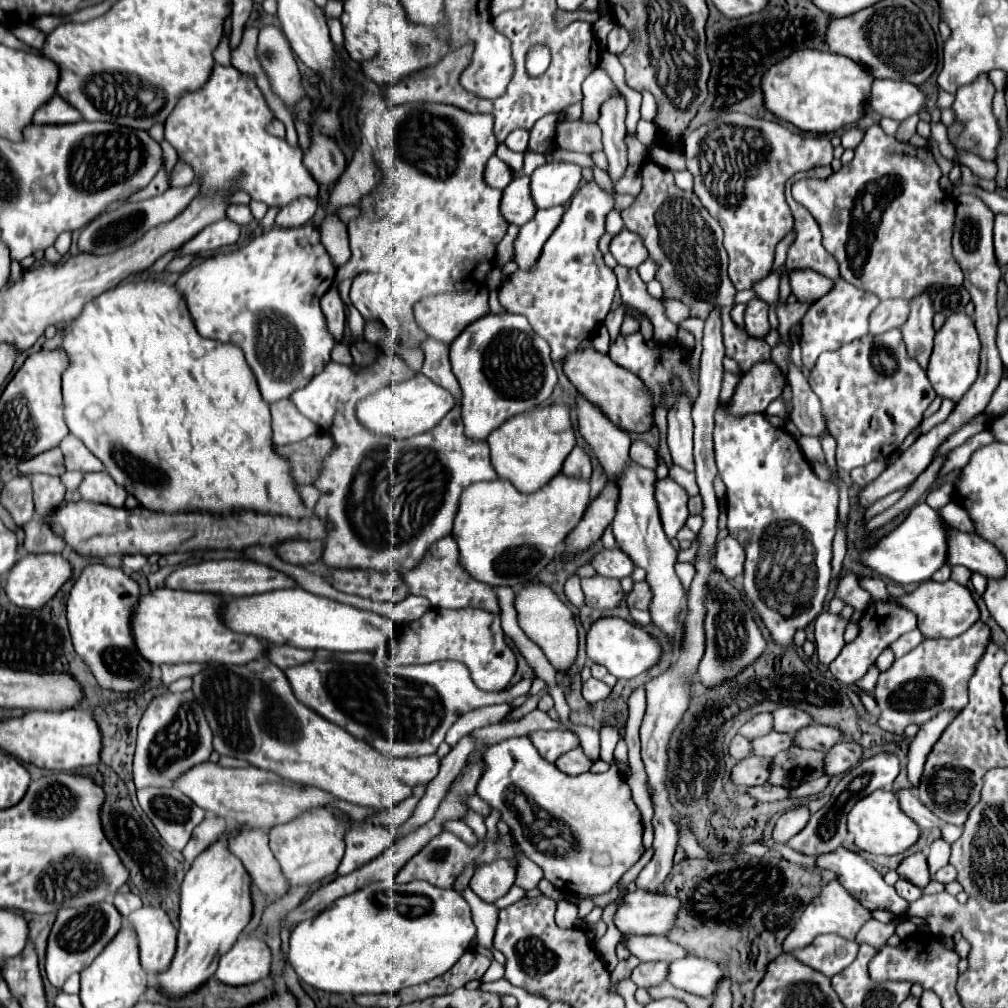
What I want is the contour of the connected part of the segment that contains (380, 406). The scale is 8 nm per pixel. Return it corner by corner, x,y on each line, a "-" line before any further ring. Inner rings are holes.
418,374
412,380
406,380
402,384
386,386
380,392
364,398
358,404
356,414
358,414
358,420
376,434
386,434
386,436
396,436
396,438
410,438
410,436
432,430
454,408
454,404
456,404
454,396
448,390
436,386
424,374

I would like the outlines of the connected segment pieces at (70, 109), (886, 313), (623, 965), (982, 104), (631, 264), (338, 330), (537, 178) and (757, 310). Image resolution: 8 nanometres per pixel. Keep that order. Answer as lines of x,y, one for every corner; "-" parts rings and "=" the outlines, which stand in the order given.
54,96
34,114
34,124
72,124
80,120
82,114
74,106
64,102
60,96
=
892,298
880,302
880,306
870,316
870,334
884,334
890,328
900,328
908,320
910,300
=
630,956
628,960
620,962
620,964
612,970
612,974
610,974
610,990
612,990
614,994
616,994
616,986
618,986
618,982
620,982
620,980
628,980
630,974
632,974
632,970
634,970
638,964
640,964
640,960
634,958
634,956
=
980,74
976,82
970,82
968,86
956,92
952,110
954,110
954,120
962,124
962,132
956,138
950,138
950,144
958,152
972,152
972,154
978,154
982,160
994,162
998,154
998,144
1002,140
1002,132
996,116
992,114
992,96
994,96
994,84
990,82
988,74
=
626,228
618,236
614,236
610,244
610,252
620,266
628,266
628,268
638,268
648,258
642,238
=
330,288
324,296
322,296
322,312
328,320
328,330
334,334
334,338
340,342
342,340
342,332
346,328
346,314
344,314
344,302
338,294
338,288
=
548,162
532,174
532,198
538,208
566,204
578,190
582,168
572,162
=
760,298
750,300
746,306
746,332
754,338
764,338
770,332
770,324
768,324
768,304

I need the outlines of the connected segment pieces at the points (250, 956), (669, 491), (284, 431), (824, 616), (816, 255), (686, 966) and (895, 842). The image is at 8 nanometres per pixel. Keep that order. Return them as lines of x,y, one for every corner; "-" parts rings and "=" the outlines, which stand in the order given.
240,936
236,944
220,958
216,978
230,986
258,982
270,976
272,950
264,940
=
664,478
658,480
656,484
656,502
664,524
664,532
670,540
674,540
678,530
686,524
688,518
688,508
686,508
688,494
672,478
=
284,398
280,402
272,402
270,412
272,412
274,444
276,446
300,442
300,440
320,432
320,428
312,420
308,420
306,416
302,416
296,410
296,406
290,398
=
822,612
814,622
814,644
816,654
822,664
830,664
844,646
844,630
850,622
860,622
864,612
854,612
848,620
844,620
840,614
=
816,166
816,168
812,168
812,170
806,170
806,172
800,172
800,174
794,174
788,180
785,186
785,198
786,202
788,202
788,206
790,206
790,210
792,210
792,216
794,216
794,232
796,232
796,238
794,238
794,242
790,244
790,248
788,248
788,260
786,260
786,270
802,270
802,268
812,268
812,270
816,270
816,272
820,272
820,274
826,274
828,278
832,278
832,280
836,280
840,274
838,274
838,264
836,264
836,260
832,258
832,254
828,254
828,250
822,246
822,234
820,234
820,228
818,228
818,224
816,224
816,220
808,214
808,210
804,208
804,206
800,206
794,198
792,198
792,184
796,182
796,180
800,180
800,178
828,178
832,174
832,168
830,166
=
700,958
676,960
670,964
668,974
668,982
672,982
674,986
692,992
696,996
708,996
708,998
716,994
720,978
726,978
726,972
712,960
700,960
=
886,788
874,790
872,794
868,794
868,798
862,798
860,802
856,802
856,806
852,806
852,810
848,812
846,826
848,826
848,832
854,836
854,844
860,850
866,850
872,854
884,854
884,856
894,856
904,852
920,836
918,826
898,808
898,798
894,796
894,792

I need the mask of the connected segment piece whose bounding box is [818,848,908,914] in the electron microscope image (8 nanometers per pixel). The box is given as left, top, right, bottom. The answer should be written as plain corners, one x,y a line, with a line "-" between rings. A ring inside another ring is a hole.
838,848
830,854
820,854
818,856
818,866
836,872
838,882
868,910
888,910
892,914
902,914
908,906
908,902
896,894
894,886
888,886
884,882
884,878
880,876
880,872
876,872
874,866
870,866
862,856
858,856
858,854
854,854
846,848

